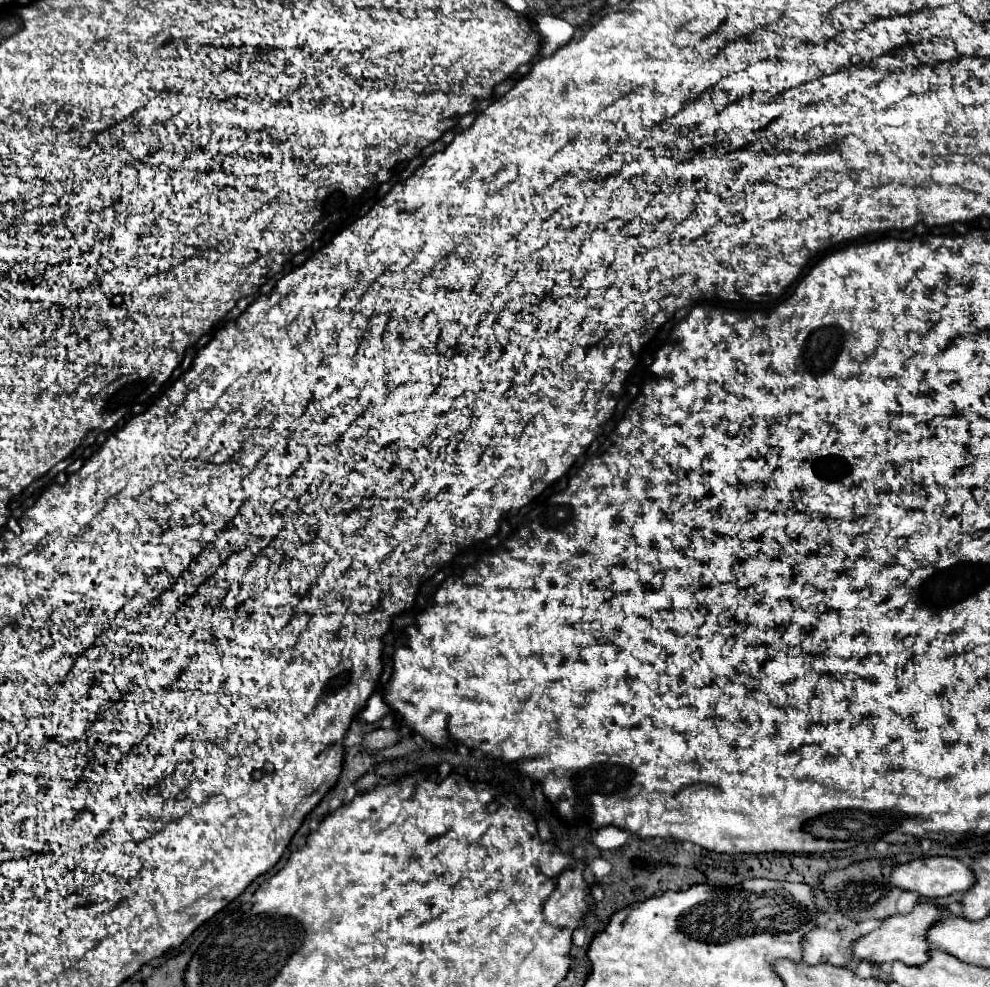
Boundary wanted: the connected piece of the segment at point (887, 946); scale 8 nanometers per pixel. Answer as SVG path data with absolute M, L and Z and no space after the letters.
M921 903L907 915L893 915L883 919L881 927L865 937L861 937L853 945L853 953L859 959L867 959L873 963L891 963L891 961L903 961L905 965L921 965L929 959L929 941L927 931L931 925L935 925L939 919L945 919L949 913L945 907L937 907L933 903Z

